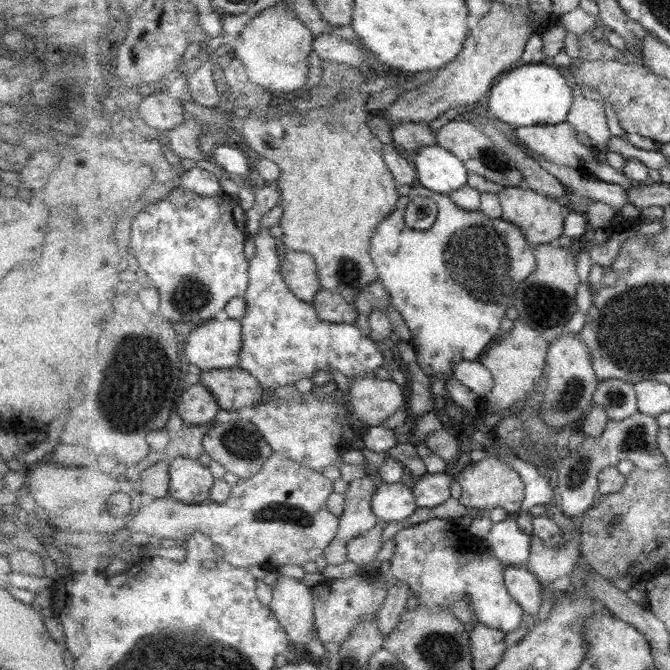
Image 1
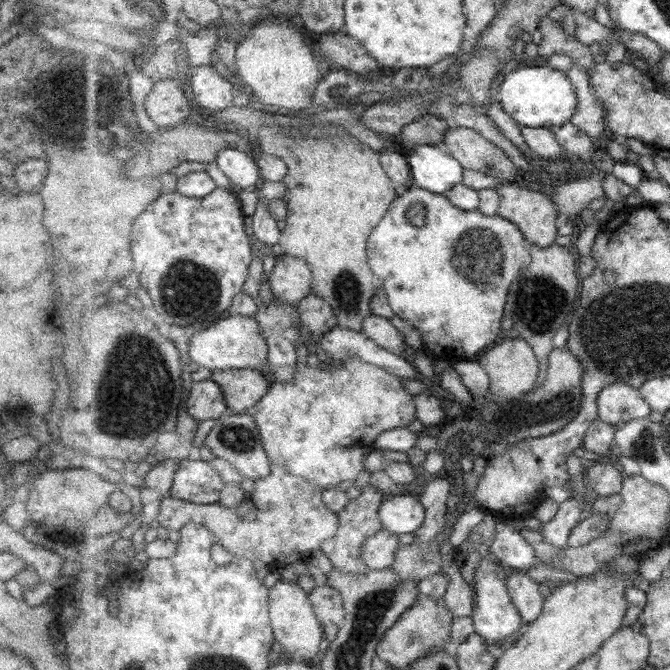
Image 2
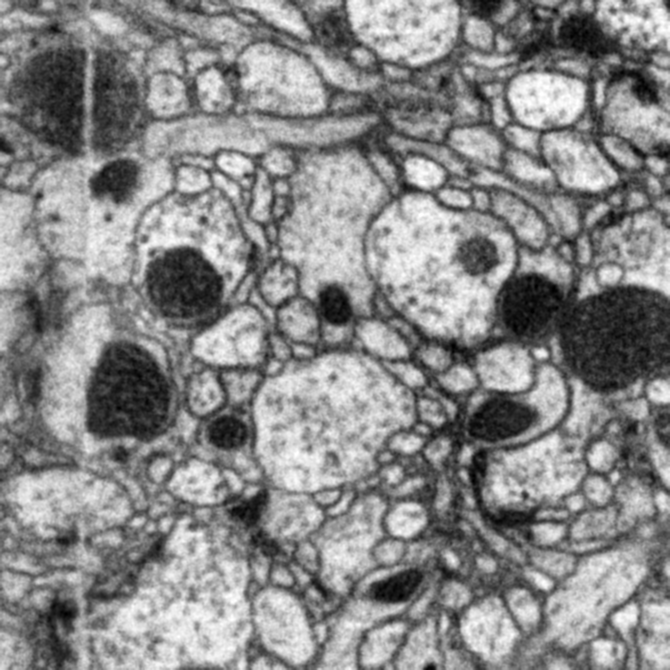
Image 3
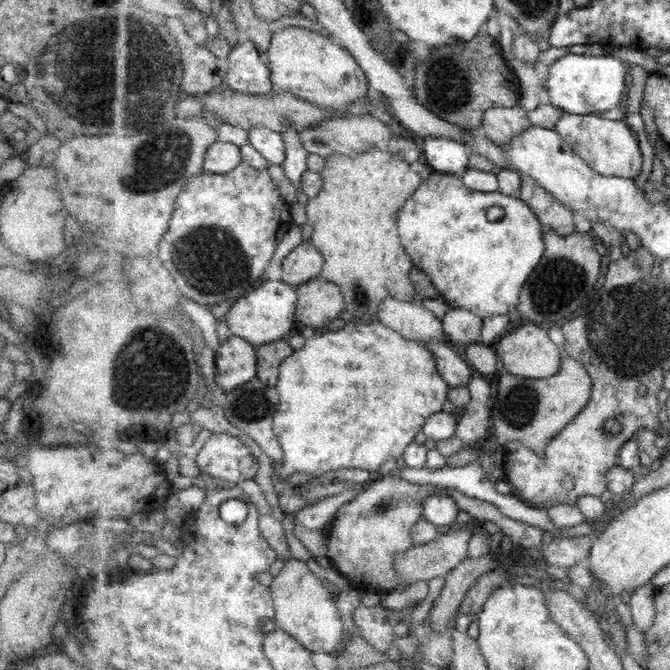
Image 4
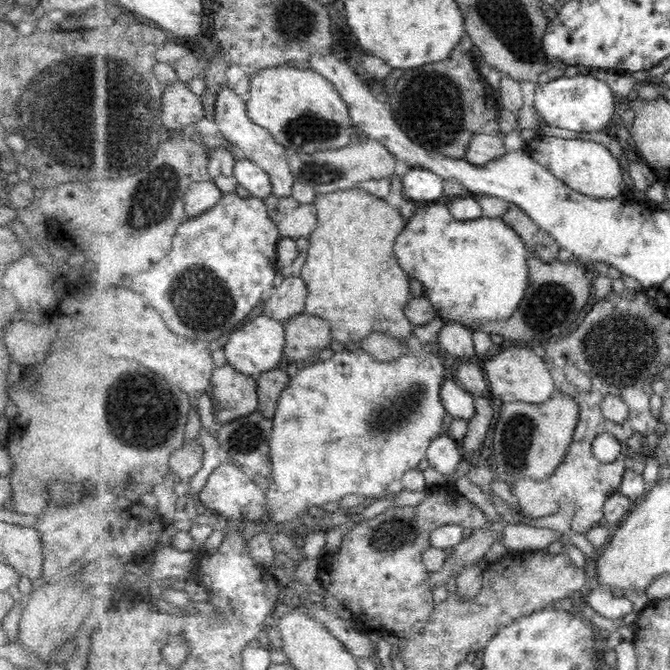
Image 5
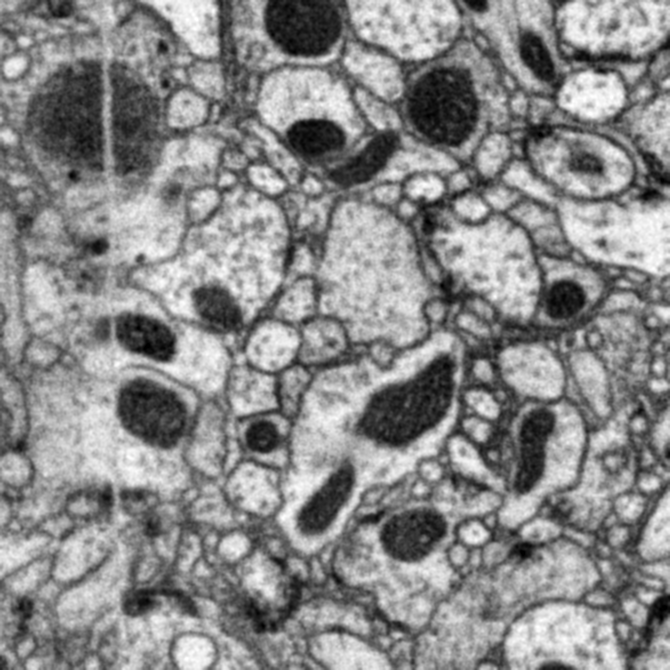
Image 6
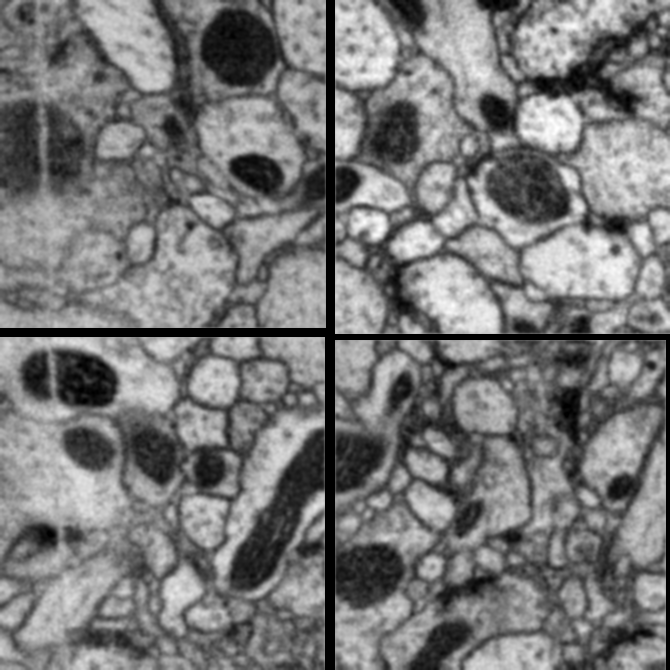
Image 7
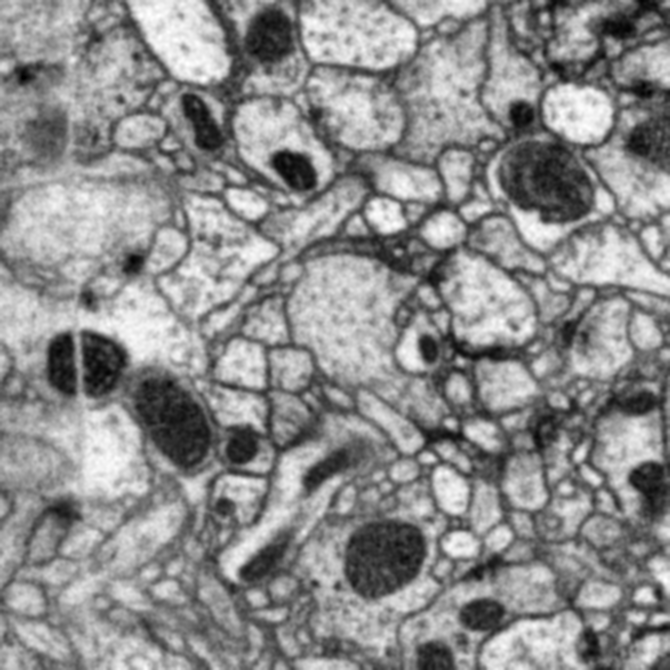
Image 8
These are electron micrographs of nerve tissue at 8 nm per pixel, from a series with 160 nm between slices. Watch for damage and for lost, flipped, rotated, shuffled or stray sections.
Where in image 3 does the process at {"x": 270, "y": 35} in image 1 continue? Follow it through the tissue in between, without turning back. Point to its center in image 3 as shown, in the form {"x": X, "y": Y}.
{"x": 275, "y": 80}

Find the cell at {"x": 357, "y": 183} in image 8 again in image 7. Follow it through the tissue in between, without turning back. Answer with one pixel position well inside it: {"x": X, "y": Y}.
{"x": 254, "y": 238}

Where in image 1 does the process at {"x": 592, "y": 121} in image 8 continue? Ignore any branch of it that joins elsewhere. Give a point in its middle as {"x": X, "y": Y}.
{"x": 539, "y": 94}

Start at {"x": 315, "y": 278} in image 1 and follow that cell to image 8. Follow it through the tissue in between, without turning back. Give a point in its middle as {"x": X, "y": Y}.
{"x": 271, "y": 325}

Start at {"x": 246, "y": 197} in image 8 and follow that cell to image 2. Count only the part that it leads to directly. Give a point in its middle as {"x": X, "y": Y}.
{"x": 239, "y": 167}

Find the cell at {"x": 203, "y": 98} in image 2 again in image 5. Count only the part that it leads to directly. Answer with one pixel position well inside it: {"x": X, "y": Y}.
{"x": 232, "y": 118}

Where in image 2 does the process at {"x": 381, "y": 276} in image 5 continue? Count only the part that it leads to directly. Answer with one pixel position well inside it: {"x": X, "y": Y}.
{"x": 337, "y": 195}

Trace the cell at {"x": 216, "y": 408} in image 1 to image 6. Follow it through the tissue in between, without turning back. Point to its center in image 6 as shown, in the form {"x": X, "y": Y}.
{"x": 251, "y": 393}

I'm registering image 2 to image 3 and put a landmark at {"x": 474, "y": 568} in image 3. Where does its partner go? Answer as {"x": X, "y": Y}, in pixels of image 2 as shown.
{"x": 483, "y": 566}

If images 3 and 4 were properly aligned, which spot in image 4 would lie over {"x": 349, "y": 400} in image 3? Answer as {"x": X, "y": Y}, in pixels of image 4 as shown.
{"x": 374, "y": 380}

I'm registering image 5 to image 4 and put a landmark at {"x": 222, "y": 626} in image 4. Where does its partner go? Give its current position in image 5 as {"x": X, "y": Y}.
{"x": 226, "y": 662}

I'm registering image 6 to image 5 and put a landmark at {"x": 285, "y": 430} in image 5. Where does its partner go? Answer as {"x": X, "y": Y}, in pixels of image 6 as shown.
{"x": 298, "y": 429}

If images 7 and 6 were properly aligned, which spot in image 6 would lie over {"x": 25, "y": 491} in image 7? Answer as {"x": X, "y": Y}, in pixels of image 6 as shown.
{"x": 83, "y": 450}

